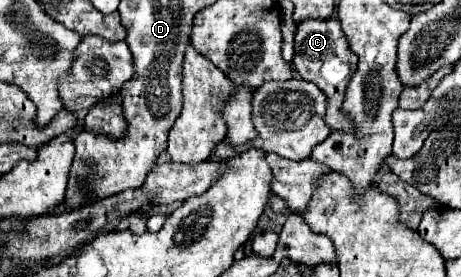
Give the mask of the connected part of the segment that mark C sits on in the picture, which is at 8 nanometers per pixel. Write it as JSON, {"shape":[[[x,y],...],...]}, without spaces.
{"shape":[[[308,18],[306,22],[298,24],[296,30],[296,42],[294,42],[294,66],[300,72],[300,76],[304,80],[314,82],[328,100],[328,110],[326,110],[326,124],[330,126],[332,132],[354,132],[354,124],[350,122],[350,118],[342,112],[342,102],[344,102],[344,92],[348,88],[350,78],[356,72],[358,66],[358,56],[348,48],[346,36],[340,28],[340,22],[336,18],[326,18],[326,20],[316,20],[316,18]]]}

